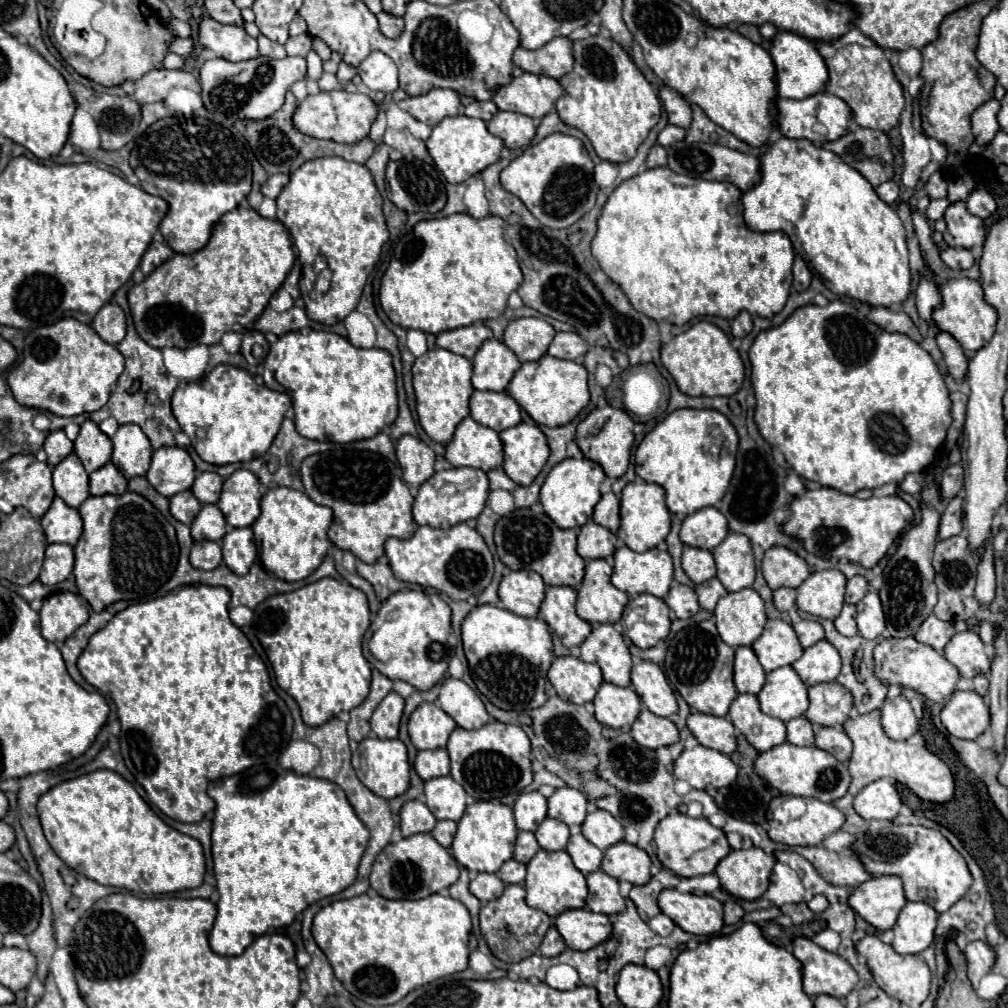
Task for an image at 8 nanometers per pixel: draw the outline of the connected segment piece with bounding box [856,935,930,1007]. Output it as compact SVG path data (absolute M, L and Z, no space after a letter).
M866 935L856 943L856 951L866 959L866 965L878 983L878 987L898 999L900 1003L906 1003L910 1007L918 1007L926 997L930 989L930 969L924 961L920 961L916 955L900 955L892 949L892 945L886 945L880 941L878 935Z

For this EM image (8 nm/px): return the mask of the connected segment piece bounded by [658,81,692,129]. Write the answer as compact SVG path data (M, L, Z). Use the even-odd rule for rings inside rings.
M658 81L658 87L662 87L660 89L660 99L662 99L662 105L668 113L668 123L672 123L676 127L682 127L682 129L688 129L690 121L692 121L692 111L690 111L688 101L682 95L678 95L676 91L668 89L660 81Z

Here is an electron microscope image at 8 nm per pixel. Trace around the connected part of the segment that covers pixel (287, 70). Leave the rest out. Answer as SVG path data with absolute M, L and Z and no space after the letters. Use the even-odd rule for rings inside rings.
M256 57L240 63L226 59L208 59L200 67L200 95L210 113L224 113L226 117L234 119L266 119L284 105L288 87L298 79L306 79L304 57L286 57L280 61Z

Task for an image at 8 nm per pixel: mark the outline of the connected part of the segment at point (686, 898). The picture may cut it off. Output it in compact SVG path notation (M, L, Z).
M664 889L658 897L660 911L678 927L694 935L714 935L722 929L722 903L712 895L680 893Z

